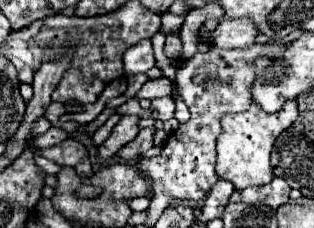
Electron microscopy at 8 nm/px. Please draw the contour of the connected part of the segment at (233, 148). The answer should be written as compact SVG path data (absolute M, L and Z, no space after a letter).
M286 103L278 115L266 115L258 107L250 107L246 113L228 113L222 117L222 135L218 137L218 179L226 179L234 189L242 191L250 185L266 185L274 179L270 167L270 153L274 141L282 131L286 131L298 117L296 103Z

